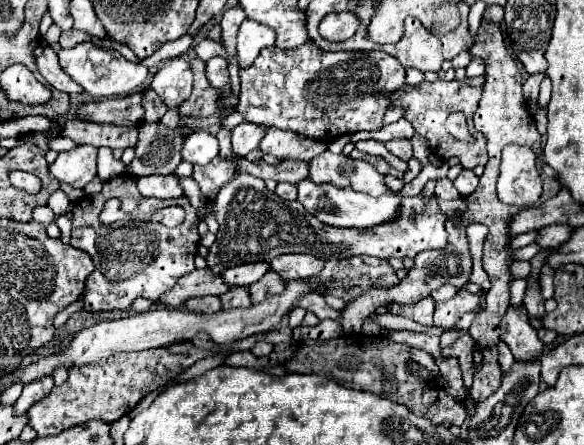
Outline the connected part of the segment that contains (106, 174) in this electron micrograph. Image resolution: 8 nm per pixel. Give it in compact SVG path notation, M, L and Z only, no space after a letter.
M107 147L98 148L97 175L102 181L107 181L125 172L125 165L121 160L113 157L113 152Z

